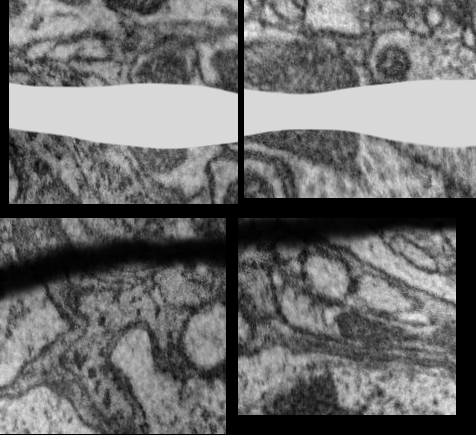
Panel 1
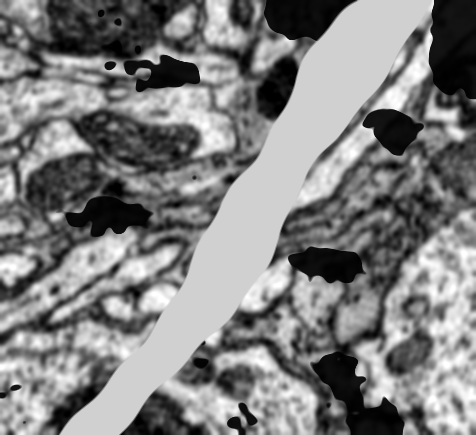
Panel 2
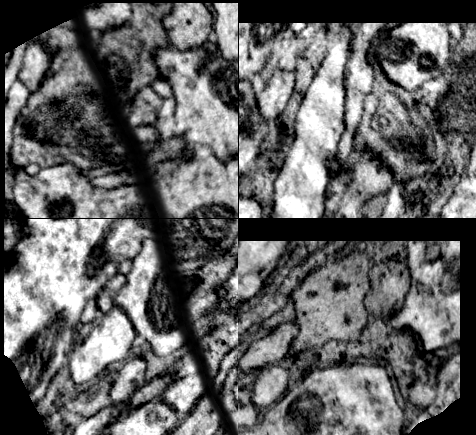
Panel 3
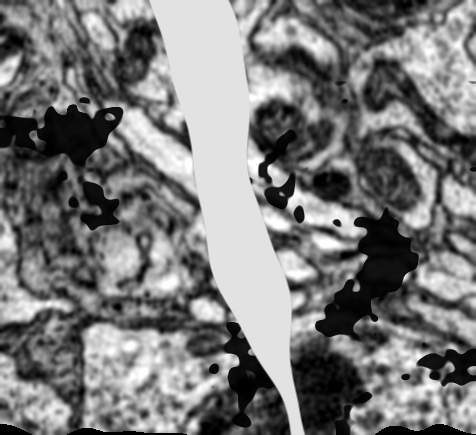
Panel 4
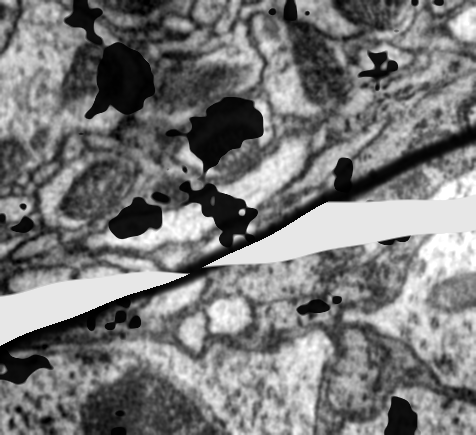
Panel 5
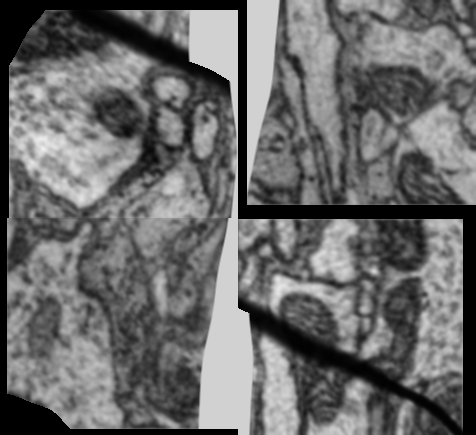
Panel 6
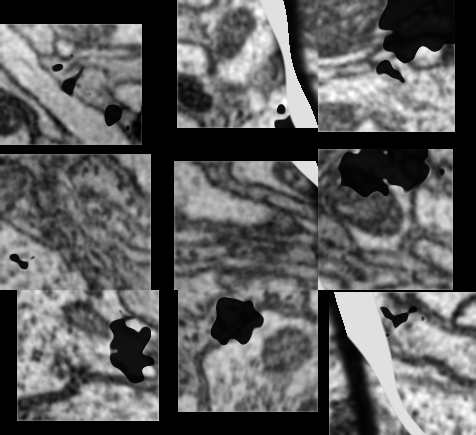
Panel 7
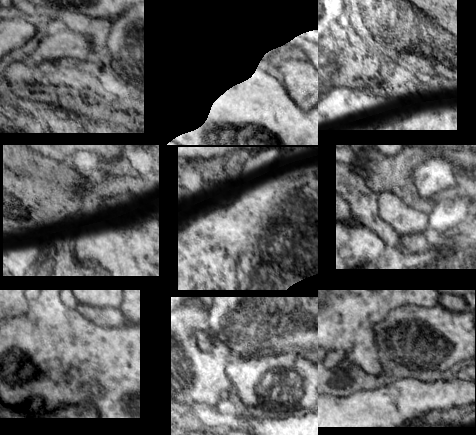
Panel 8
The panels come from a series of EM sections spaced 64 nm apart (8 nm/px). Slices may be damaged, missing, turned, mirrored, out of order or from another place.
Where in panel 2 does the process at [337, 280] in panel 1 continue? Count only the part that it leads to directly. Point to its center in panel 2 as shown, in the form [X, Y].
[13, 270]

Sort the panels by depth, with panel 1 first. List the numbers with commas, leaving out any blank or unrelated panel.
1, 8, 5, 4, 6, 3, 7, 2

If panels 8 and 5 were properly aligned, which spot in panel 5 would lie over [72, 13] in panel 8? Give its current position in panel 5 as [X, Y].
[375, 35]

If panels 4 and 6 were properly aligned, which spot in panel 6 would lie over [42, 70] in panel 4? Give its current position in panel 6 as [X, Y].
[278, 177]

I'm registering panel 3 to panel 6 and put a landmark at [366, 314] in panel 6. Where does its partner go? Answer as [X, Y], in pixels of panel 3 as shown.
[123, 274]

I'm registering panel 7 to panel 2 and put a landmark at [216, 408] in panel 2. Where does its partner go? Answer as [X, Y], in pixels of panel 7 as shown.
[297, 382]

